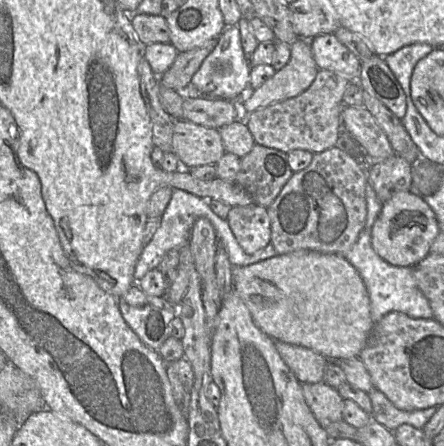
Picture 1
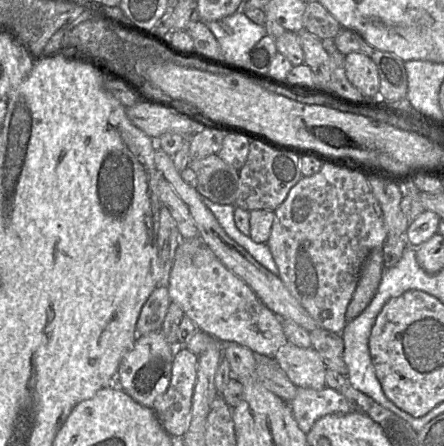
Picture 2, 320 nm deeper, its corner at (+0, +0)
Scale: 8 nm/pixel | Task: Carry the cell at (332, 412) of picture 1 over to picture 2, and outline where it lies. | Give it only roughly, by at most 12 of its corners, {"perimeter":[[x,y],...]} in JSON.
{"perimeter":[[287,342],[274,358],[296,387],[326,386],[313,347]]}

